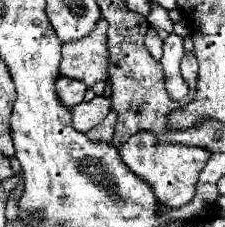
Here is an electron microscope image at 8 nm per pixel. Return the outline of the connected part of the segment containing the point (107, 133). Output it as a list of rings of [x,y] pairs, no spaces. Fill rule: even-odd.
[[[111,109],[111,111],[107,113],[107,117],[105,117],[97,127],[93,127],[91,131],[87,131],[87,137],[93,139],[93,141],[109,141],[109,143],[111,143],[113,133],[115,133],[115,123],[117,123],[117,115],[115,115],[115,111]]]

